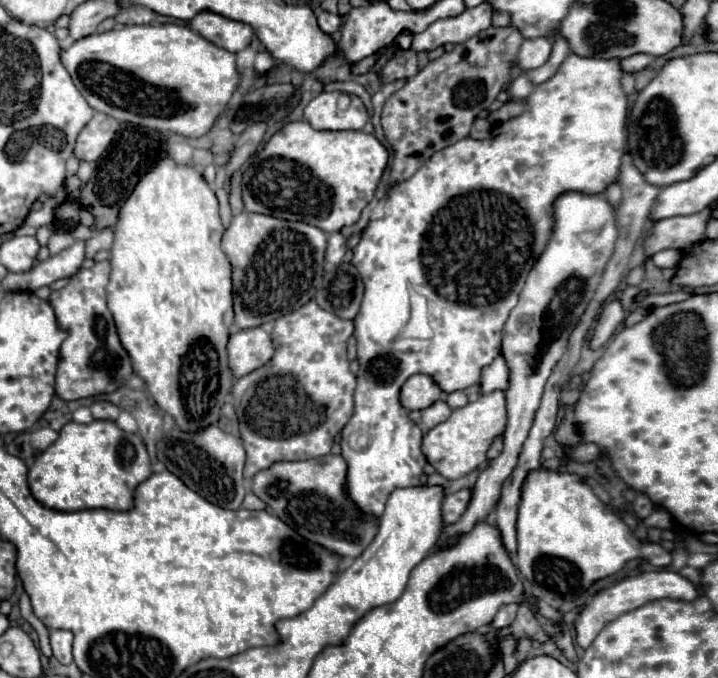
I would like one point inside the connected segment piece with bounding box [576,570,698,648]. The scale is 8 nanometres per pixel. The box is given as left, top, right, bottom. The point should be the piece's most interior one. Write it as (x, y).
(631, 593)

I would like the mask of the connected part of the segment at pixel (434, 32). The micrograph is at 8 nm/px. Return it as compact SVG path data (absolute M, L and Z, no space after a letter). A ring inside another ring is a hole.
M482 2L476 8L466 8L458 16L442 18L432 22L424 32L416 34L412 40L414 52L432 52L444 44L462 44L478 32L490 28L492 8L488 2Z

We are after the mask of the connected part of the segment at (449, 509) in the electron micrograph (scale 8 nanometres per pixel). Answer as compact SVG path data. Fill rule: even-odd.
M460 490L456 494L446 496L444 502L442 502L442 520L444 520L444 524L454 524L462 516L462 512L466 510L468 502L470 502L470 490Z

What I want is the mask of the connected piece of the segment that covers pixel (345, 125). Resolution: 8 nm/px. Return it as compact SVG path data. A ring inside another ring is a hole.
M340 91L318 94L304 108L304 118L314 130L362 130L370 122L364 102Z

